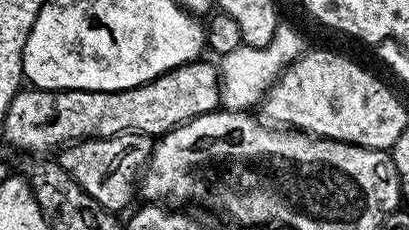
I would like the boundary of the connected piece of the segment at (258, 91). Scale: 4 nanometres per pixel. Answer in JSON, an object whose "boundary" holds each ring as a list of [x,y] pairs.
{"boundary":[[[277,25],[274,36],[270,36],[270,44],[265,46],[239,46],[234,52],[223,55],[218,62],[220,79],[220,106],[226,110],[251,111],[263,103],[264,95],[276,83],[278,75],[294,60],[305,53],[304,38],[292,26]]]}

